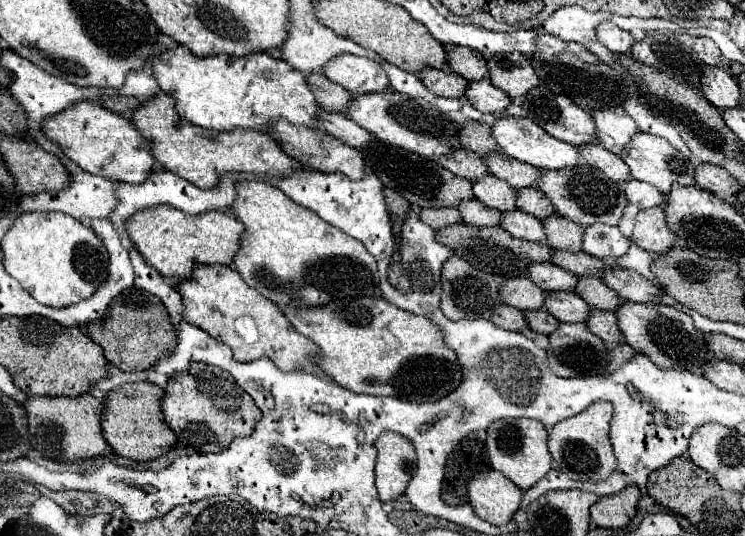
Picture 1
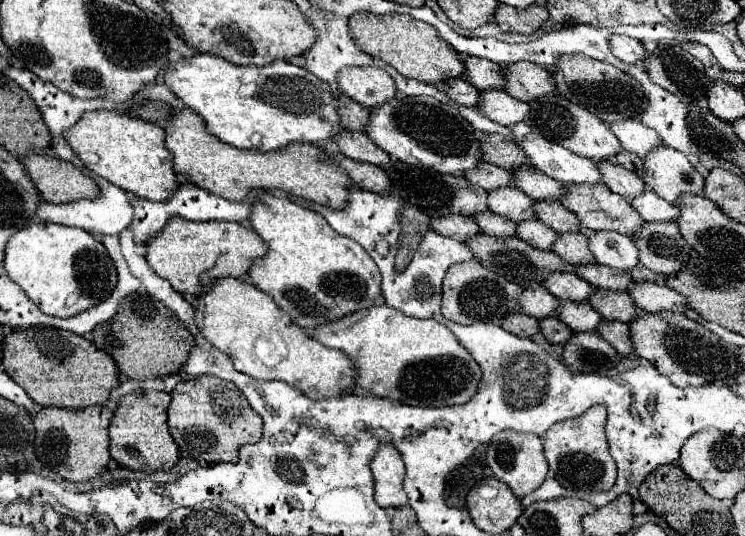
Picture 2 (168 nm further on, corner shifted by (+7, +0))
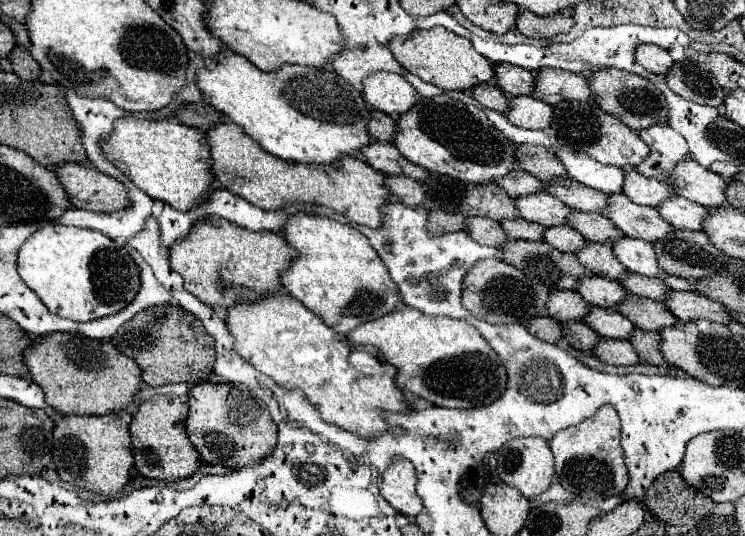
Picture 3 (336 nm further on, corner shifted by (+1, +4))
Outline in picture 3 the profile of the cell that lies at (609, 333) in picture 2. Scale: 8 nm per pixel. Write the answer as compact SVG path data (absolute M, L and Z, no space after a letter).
M633 329L629 335L629 343L635 347L639 359L643 363L659 365L659 367L669 367L667 361L659 353L659 333L653 331L643 331L643 329Z

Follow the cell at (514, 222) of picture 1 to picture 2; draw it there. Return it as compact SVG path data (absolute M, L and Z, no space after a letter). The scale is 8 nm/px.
M523 221L517 225L517 237L537 249L551 249L557 241L557 233L541 221Z

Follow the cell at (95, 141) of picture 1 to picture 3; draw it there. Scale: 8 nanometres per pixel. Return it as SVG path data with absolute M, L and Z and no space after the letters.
M123 117L117 119L113 131L103 139L101 149L123 175L127 175L151 199L159 199L179 211L189 211L201 197L211 191L211 163L209 147L203 143L205 133L175 121L151 121Z

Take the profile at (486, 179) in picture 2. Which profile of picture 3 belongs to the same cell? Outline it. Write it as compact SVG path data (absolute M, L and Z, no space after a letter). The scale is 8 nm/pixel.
M513 169L505 177L495 179L495 183L499 187L503 187L509 197L519 197L519 195L529 195L529 193L543 191L543 183L523 169Z

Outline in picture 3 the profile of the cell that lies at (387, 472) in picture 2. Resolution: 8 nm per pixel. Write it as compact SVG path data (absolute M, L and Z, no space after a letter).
M403 457L391 461L387 471L381 475L381 495L397 513L417 517L423 503L415 493L415 471L411 461Z

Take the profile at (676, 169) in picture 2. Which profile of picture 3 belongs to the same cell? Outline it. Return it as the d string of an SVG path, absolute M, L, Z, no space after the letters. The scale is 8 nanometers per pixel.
M685 157L673 167L673 191L703 207L729 205L723 193L725 191L723 177L701 167L691 157Z

